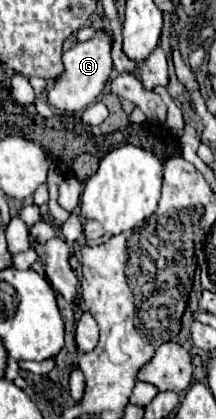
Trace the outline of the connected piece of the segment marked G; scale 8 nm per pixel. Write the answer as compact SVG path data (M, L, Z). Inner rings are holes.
M99 29L93 39L71 47L67 53L63 53L63 63L65 63L63 75L55 83L49 85L49 103L63 111L83 111L103 93L103 87L113 71L109 31Z

